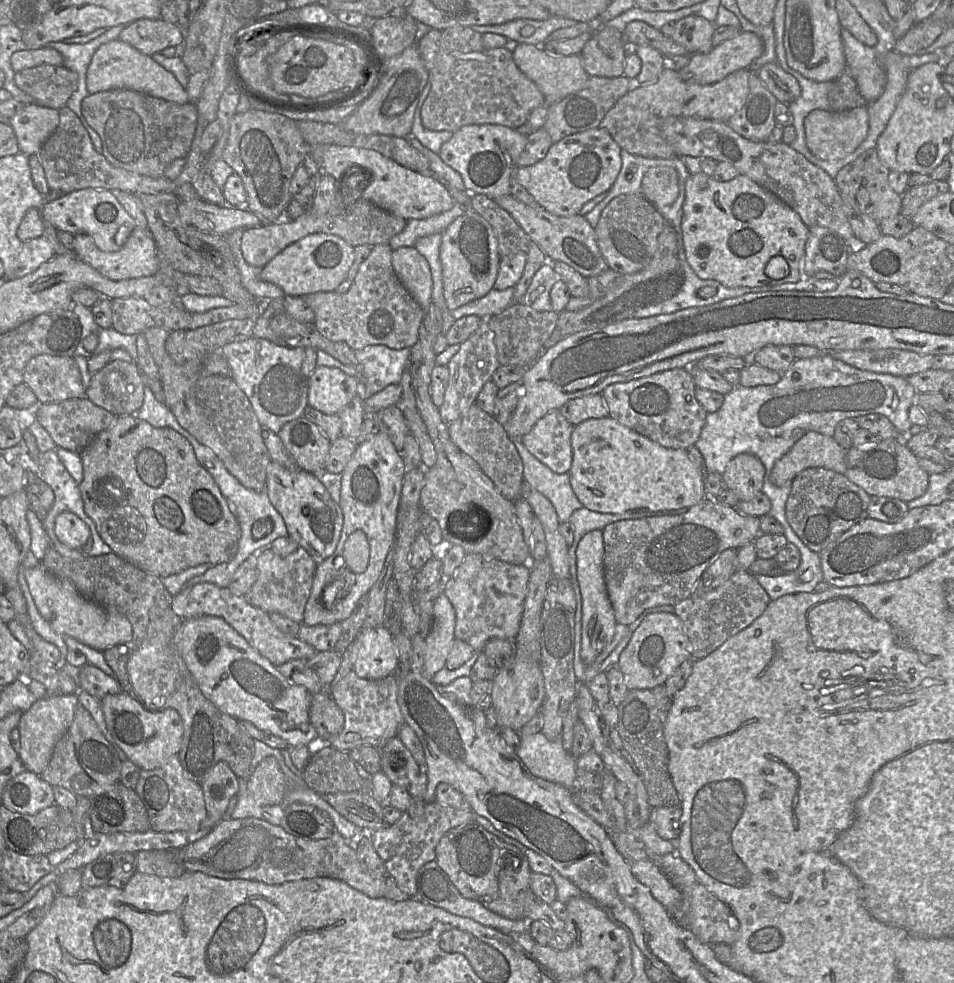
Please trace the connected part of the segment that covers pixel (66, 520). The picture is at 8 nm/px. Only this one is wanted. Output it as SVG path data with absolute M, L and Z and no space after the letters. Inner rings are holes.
M68 511L56 517L54 533L62 544L71 549L81 549L91 537L87 525L77 515Z

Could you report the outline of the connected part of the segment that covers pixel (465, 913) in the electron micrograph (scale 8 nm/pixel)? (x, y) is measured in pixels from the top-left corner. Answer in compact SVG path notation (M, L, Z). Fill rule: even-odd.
M435 860L426 863L420 868L417 873L416 884L416 898L411 899L417 899L423 903L442 908L454 915L470 918L484 926L493 927L504 934L510 932L529 932L529 923L531 921L528 921L525 918L518 920L505 918L490 911L481 903L463 897L455 885L451 882L448 875L438 866Z

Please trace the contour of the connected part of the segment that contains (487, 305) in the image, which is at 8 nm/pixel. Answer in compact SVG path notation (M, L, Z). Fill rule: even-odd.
M510 287L505 290L497 290L492 288L485 296L473 300L465 305L458 307L455 310L448 310L444 296L438 296L436 303L441 309L442 320L450 316L453 320L468 315L476 315L482 319L498 314L512 304L515 287Z

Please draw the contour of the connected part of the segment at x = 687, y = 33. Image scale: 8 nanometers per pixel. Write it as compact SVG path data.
M690 15L675 22L671 38L684 46L688 54L707 53L714 47L712 36L716 25L707 19Z

